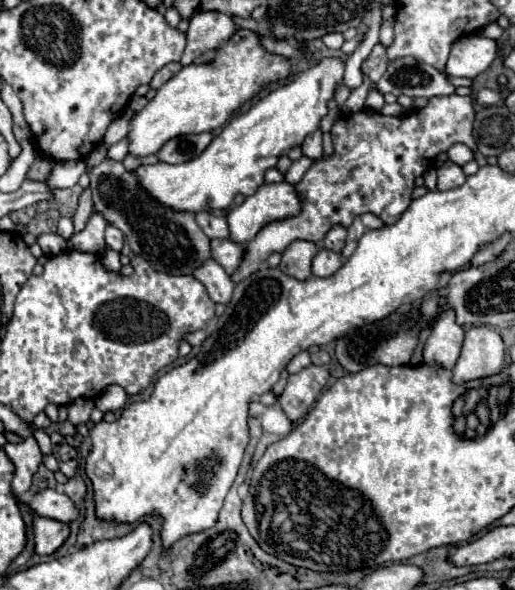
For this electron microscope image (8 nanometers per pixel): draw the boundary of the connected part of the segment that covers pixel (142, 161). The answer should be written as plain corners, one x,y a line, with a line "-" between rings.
127,153
125,159
123,159
123,165
127,171
135,171
139,165
147,165
147,163
157,163
159,159
155,155
147,155
147,157
137,157
137,155
131,155

